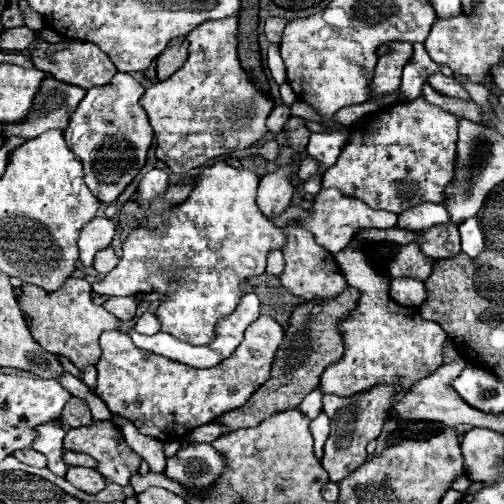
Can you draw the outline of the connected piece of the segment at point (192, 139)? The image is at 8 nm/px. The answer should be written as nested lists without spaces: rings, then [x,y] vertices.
[[[238,16],[202,22],[186,36],[186,40],[190,42],[186,64],[168,80],[150,86],[142,96],[142,108],[148,112],[150,124],[154,128],[156,144],[158,144],[156,156],[176,174],[198,168],[208,160],[224,156],[232,150],[246,150],[258,140],[262,140],[268,132],[266,118],[274,108],[274,102],[268,94],[260,92],[250,82],[248,74],[240,66],[238,52],[236,52],[238,46],[236,34],[238,34]]]

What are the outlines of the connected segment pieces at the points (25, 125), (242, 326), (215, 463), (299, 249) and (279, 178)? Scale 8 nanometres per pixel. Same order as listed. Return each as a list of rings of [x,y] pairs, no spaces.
[[[46,76],[34,96],[32,110],[26,114],[26,118],[16,124],[4,124],[2,134],[4,138],[20,136],[24,140],[32,140],[52,128],[64,132],[68,128],[72,112],[84,96],[86,90]]]
[[[244,294],[236,306],[236,310],[228,316],[224,316],[222,320],[218,320],[216,324],[216,338],[206,344],[206,346],[194,346],[194,344],[188,344],[188,342],[182,342],[178,338],[174,338],[172,334],[168,332],[158,332],[154,336],[146,336],[146,334],[138,334],[134,328],[128,332],[128,336],[132,338],[132,342],[142,348],[142,350],[148,350],[148,352],[154,352],[158,356],[164,356],[168,360],[174,360],[174,362],[180,362],[180,364],[186,364],[186,366],[194,366],[194,368],[212,368],[216,364],[220,364],[222,360],[226,360],[242,342],[244,338],[244,330],[260,316],[260,306],[258,306],[258,296],[256,294]]]
[[[210,444],[182,446],[176,456],[166,460],[168,476],[198,492],[206,490],[224,470],[226,460]]]
[[[290,224],[286,226],[286,236],[288,236],[288,242],[282,248],[286,258],[286,268],[280,274],[280,282],[288,292],[304,300],[328,300],[328,298],[336,298],[348,288],[348,282],[340,272],[334,256],[316,244],[312,232],[308,232],[306,228],[300,228],[298,224]]]
[[[280,168],[278,172],[266,174],[260,180],[258,208],[268,220],[272,220],[274,216],[282,214],[290,206],[292,194],[294,194],[294,188],[292,188],[292,184],[288,180],[288,170]]]

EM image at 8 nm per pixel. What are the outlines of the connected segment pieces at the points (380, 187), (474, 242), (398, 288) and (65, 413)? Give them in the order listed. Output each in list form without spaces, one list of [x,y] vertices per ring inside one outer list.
[[[422,96],[406,102],[398,102],[394,106],[378,108],[376,112],[360,118],[356,124],[348,128],[348,142],[338,158],[338,162],[324,174],[322,186],[338,188],[340,192],[360,198],[370,208],[388,210],[394,214],[402,214],[408,208],[414,208],[422,202],[442,204],[446,200],[444,188],[454,178],[454,162],[456,162],[456,138],[458,138],[458,120],[454,114],[428,104]]]
[[[468,218],[460,224],[460,240],[462,240],[462,252],[468,254],[470,258],[476,258],[484,250],[484,234],[476,218]]]
[[[396,278],[390,284],[392,298],[402,306],[420,306],[426,300],[424,282],[414,278]]]
[[[72,398],[64,410],[62,410],[62,420],[70,426],[70,428],[80,428],[80,426],[90,426],[92,424],[92,414],[90,408],[84,400],[80,398]]]

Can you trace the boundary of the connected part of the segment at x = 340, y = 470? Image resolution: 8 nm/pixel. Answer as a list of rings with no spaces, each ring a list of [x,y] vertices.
[[[374,386],[368,392],[360,392],[356,396],[350,398],[340,398],[334,394],[324,394],[324,412],[330,418],[330,436],[324,444],[324,458],[322,458],[322,466],[328,472],[332,482],[340,482],[344,480],[348,474],[352,474],[358,466],[362,466],[368,458],[366,454],[366,446],[368,442],[376,440],[378,434],[382,432],[382,424],[388,416],[388,408],[392,406],[392,400],[396,398],[396,390],[400,390],[400,386]]]

